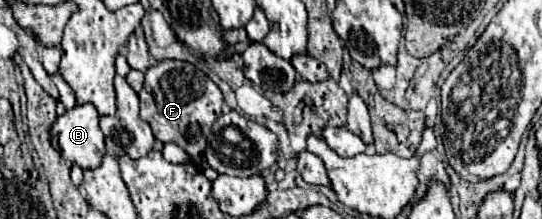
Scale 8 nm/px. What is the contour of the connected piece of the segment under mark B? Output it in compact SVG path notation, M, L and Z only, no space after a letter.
M83 103L83 105L75 105L73 109L59 115L51 127L51 141L63 159L77 163L81 169L99 167L101 159L105 155L105 141L103 141L101 129L99 129L97 109L91 103Z

